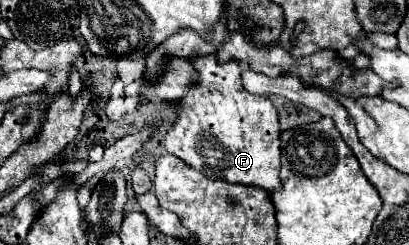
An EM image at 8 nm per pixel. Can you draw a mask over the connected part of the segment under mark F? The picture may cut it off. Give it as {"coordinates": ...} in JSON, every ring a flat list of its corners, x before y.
{"coordinates":[[201,55,199,59,193,59,193,67,199,73,199,83,187,93,183,101,179,101,179,117,175,125,167,131,165,137,165,149,167,153,183,159,193,169,201,171,203,175,211,179,223,179,229,183,239,185,251,185,251,187,263,187,267,193,277,191,283,187,279,179,281,171,281,143,279,143,279,115,273,103,263,95,247,93,241,87,241,67,237,61,227,61,223,65,217,63,215,55]]}

